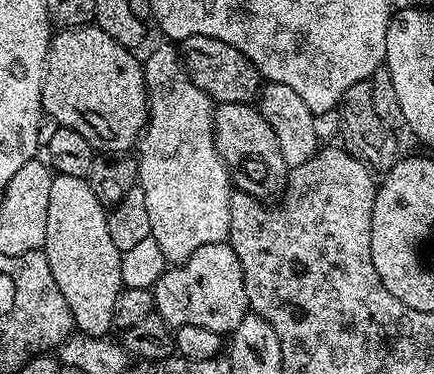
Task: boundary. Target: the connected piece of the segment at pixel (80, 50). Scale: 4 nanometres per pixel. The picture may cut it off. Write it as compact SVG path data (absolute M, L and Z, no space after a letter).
M97 25L68 27L51 38L50 53L46 56L46 76L42 79L42 109L59 127L76 129L84 141L106 153L126 153L137 144L146 130L148 100L142 72L143 60L137 59L131 48L108 37Z

